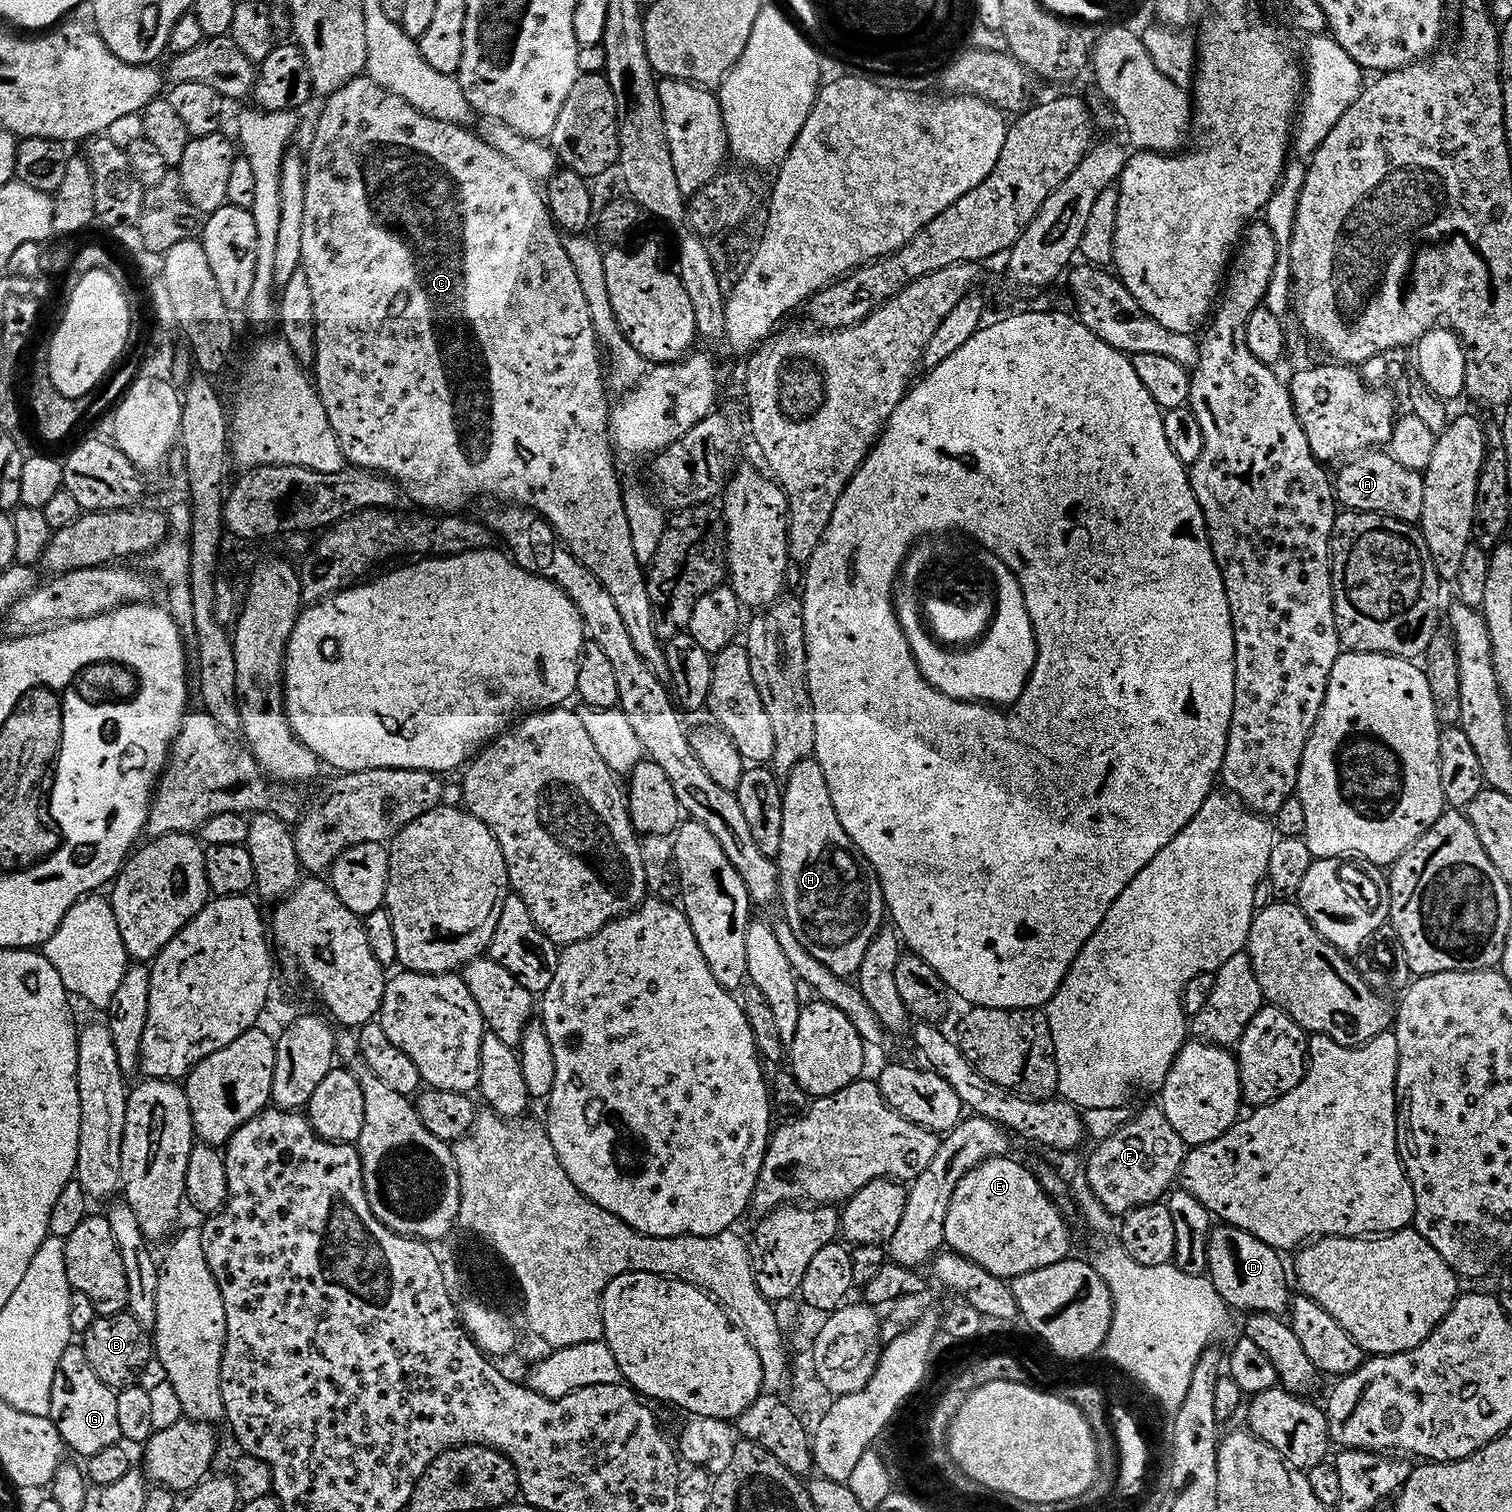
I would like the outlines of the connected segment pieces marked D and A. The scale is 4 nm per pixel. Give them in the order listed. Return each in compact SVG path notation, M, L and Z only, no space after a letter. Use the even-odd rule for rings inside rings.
M1227 1226L1213 1227L1209 1238L1207 1275L1210 1277L1211 1287L1218 1290L1218 1294L1224 1299L1229 1309L1236 1308L1243 1314L1253 1312L1265 1312L1271 1316L1280 1316L1287 1313L1290 1308L1290 1295L1288 1296L1288 1280L1290 1284L1290 1272L1284 1269L1281 1253L1277 1249L1266 1246L1258 1238L1254 1238L1246 1230L1230 1228Z
M1384 450L1365 451L1349 459L1344 466L1334 476L1334 491L1337 501L1345 509L1377 512L1380 516L1392 516L1406 524L1419 525L1424 505L1424 478L1419 471L1407 469Z

